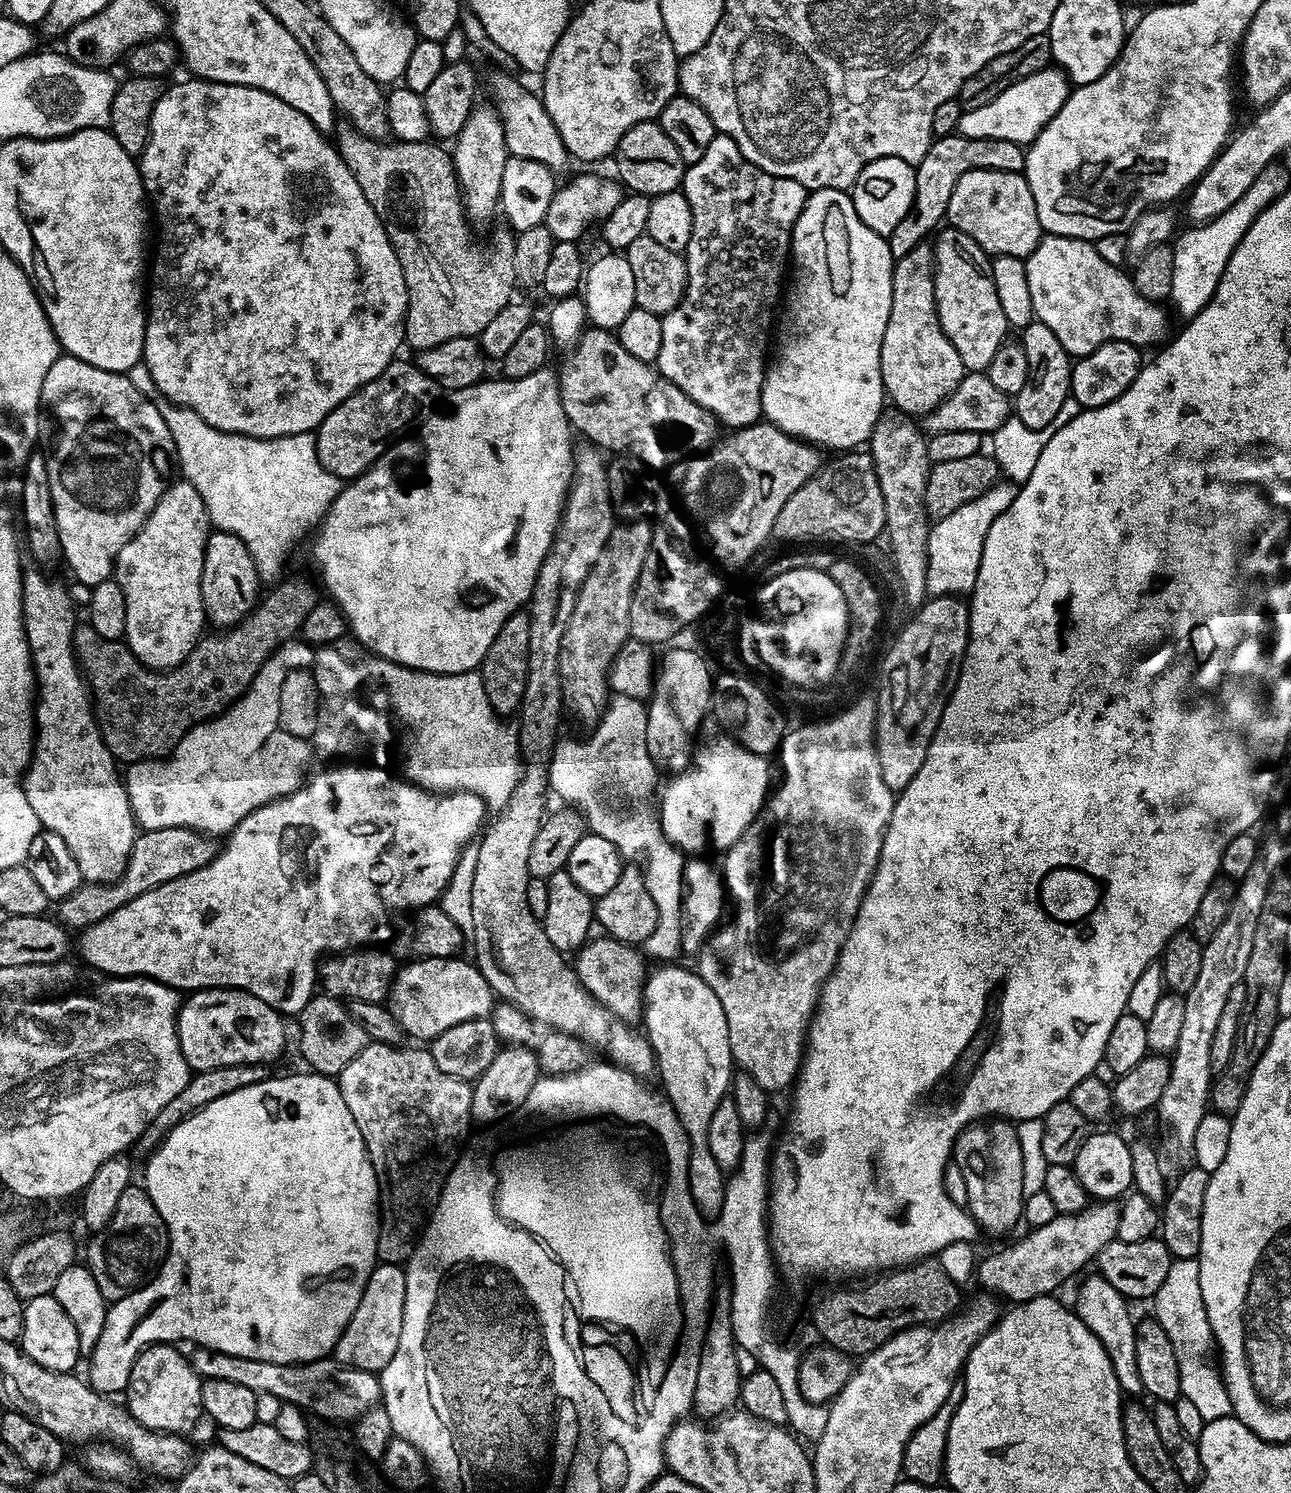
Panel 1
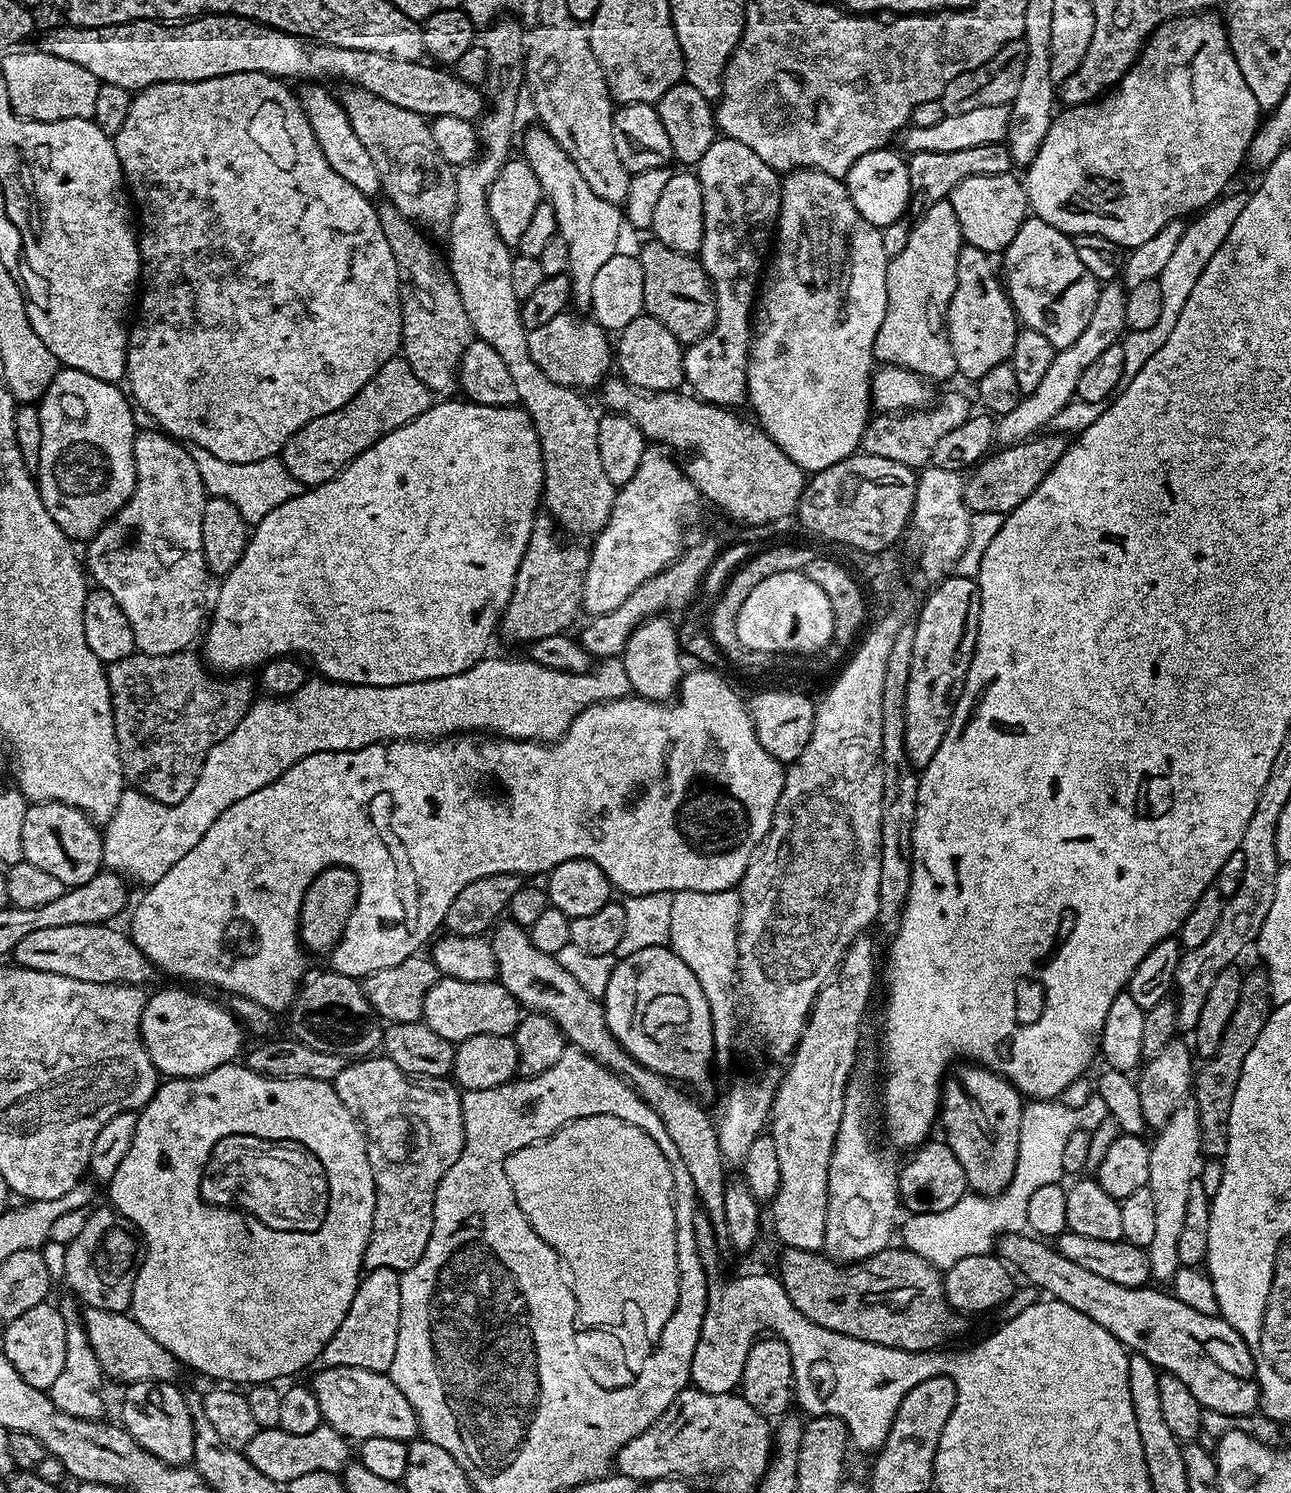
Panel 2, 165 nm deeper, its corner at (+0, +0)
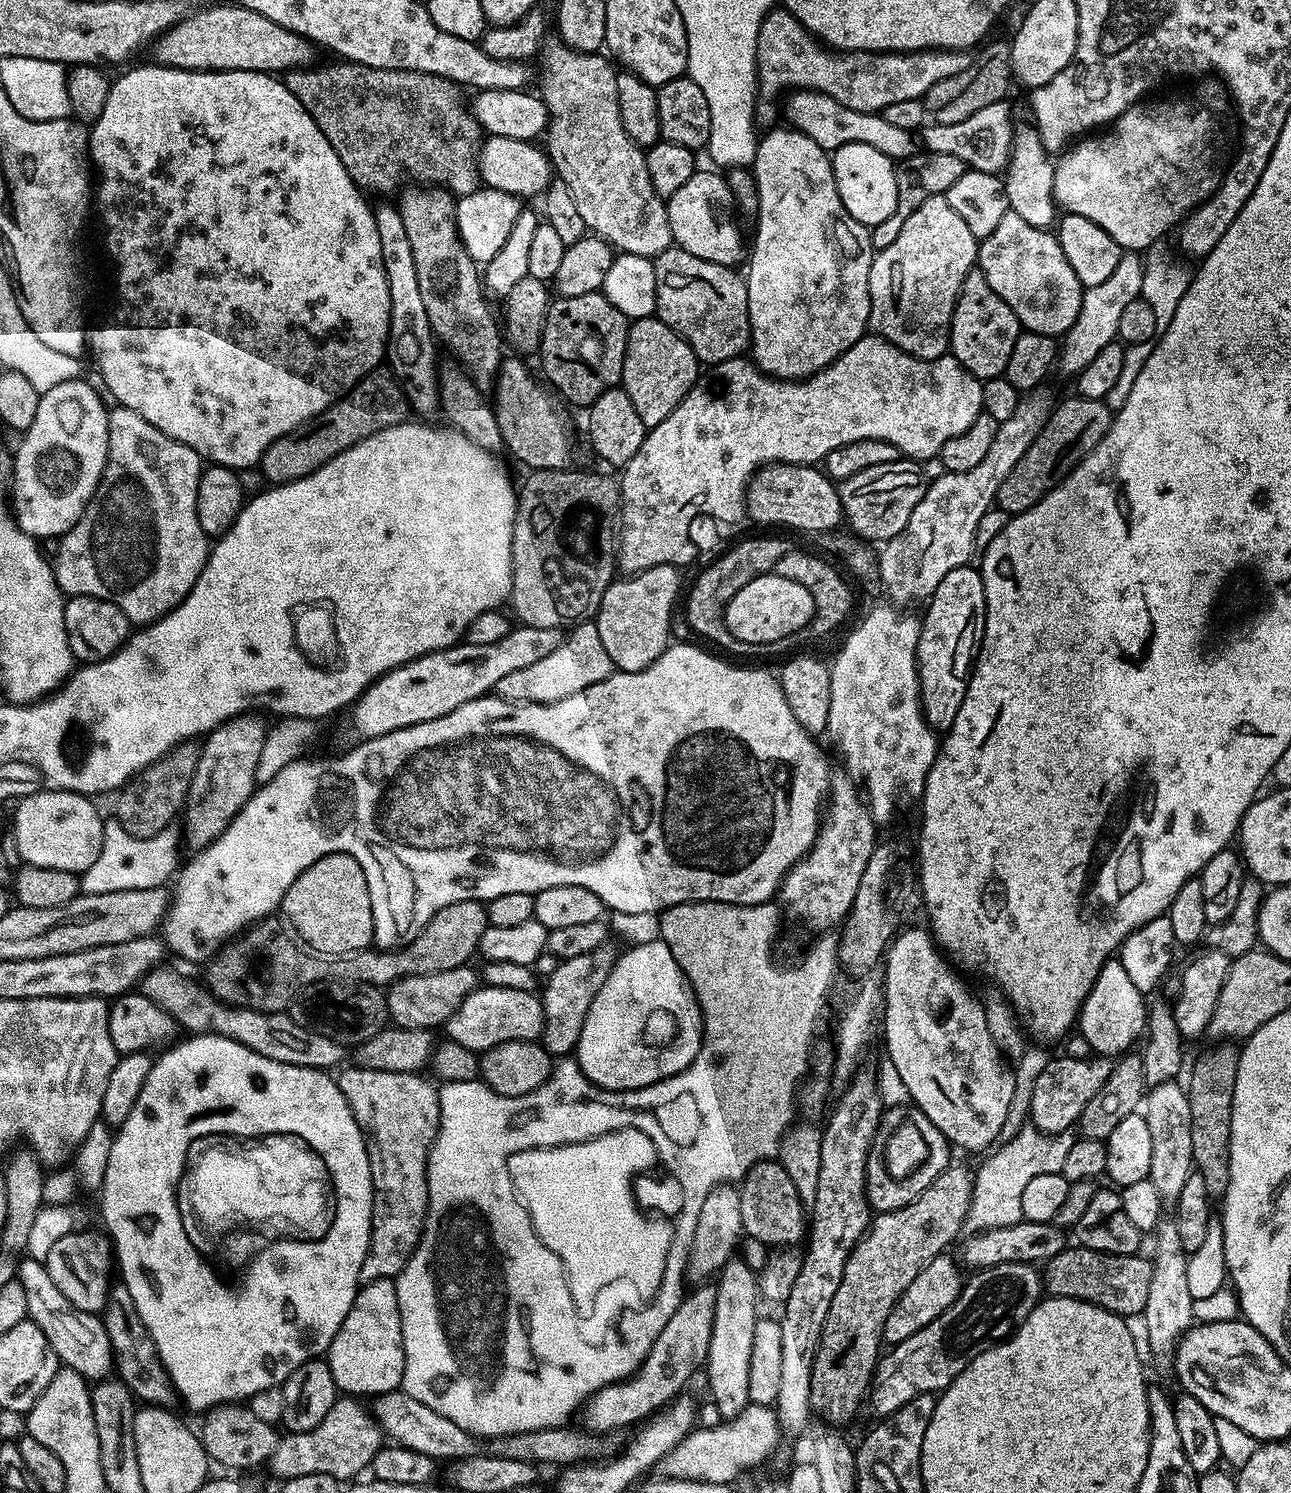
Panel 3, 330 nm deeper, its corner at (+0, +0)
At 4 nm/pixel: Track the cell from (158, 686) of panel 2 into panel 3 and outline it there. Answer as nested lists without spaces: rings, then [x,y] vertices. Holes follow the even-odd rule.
[[[181,742],[167,752],[165,756],[155,760],[149,764],[147,768],[141,769],[138,775],[129,780],[119,793],[120,801],[116,804],[115,819],[120,821],[120,825],[128,831],[132,836],[138,838],[150,838],[154,834],[158,834],[162,829],[169,827],[173,823],[172,819],[177,819],[178,813],[183,809],[188,798],[188,787],[194,778],[194,770],[196,763],[200,757],[197,745],[192,742]]]

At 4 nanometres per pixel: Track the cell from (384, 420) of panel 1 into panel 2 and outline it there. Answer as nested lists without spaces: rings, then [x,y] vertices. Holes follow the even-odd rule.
[[[393,358],[384,363],[338,410],[330,414],[322,414],[322,418],[314,418],[298,434],[294,434],[286,442],[282,453],[282,459],[286,470],[290,470],[297,482],[302,486],[315,486],[325,484],[344,471],[351,460],[358,458],[370,446],[374,446],[390,430],[398,430],[398,426],[406,426],[406,422],[416,420],[418,414],[422,414],[434,403],[434,393],[410,370],[410,366],[403,358]]]

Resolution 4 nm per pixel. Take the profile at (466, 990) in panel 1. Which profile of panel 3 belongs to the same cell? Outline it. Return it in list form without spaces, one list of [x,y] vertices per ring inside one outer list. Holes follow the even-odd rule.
[[[477,987],[475,992],[464,999],[462,1006],[448,1019],[446,1025],[447,1039],[466,1046],[471,1052],[483,1054],[488,1048],[498,1046],[502,1042],[514,1042],[515,1040],[541,1039],[544,1030],[544,1005],[541,997],[536,992],[526,990],[506,990],[505,988]]]

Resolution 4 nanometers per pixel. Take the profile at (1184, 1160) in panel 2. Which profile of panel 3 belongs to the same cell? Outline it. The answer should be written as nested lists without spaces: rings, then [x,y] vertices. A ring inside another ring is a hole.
[[[1161,1219],[1152,1239],[1154,1239],[1154,1254],[1152,1253],[1150,1259],[1153,1270],[1142,1320],[1146,1324],[1146,1336],[1153,1354],[1169,1361],[1175,1355],[1180,1337],[1195,1321],[1192,1312],[1194,1299],[1190,1296],[1187,1285],[1188,1253],[1182,1250],[1178,1228],[1173,1219]]]

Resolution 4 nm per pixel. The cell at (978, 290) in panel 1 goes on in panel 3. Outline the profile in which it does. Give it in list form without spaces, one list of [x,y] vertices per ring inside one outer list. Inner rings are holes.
[[[978,266],[972,267],[960,287],[960,293],[952,315],[952,334],[950,352],[967,372],[977,380],[994,380],[1003,377],[1006,362],[1010,362],[1010,350],[1014,350],[1014,342],[1020,337],[1022,325],[1020,319],[990,290],[990,282],[986,282],[986,274]]]

